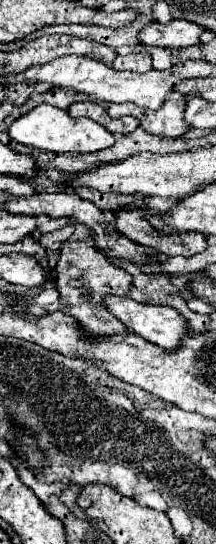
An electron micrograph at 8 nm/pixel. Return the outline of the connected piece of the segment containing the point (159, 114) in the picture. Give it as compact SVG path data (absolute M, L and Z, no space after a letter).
M173 96L163 102L163 106L155 112L139 112L142 121L147 117L147 126L141 127L149 134L155 136L167 136L177 138L183 132L189 130L189 126L183 122L183 108L185 108L185 96Z

